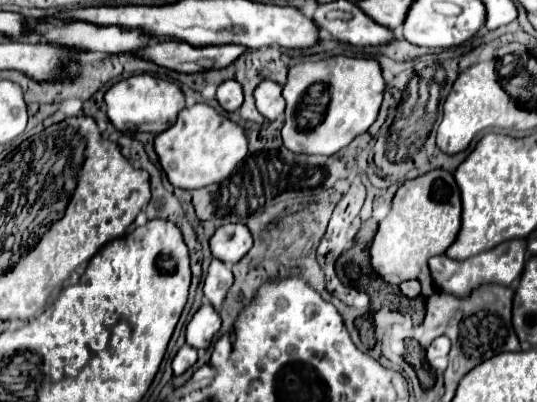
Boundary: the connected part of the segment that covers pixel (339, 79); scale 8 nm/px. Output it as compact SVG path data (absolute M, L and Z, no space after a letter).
M338 55L294 65L282 93L286 99L286 121L280 131L284 145L294 153L334 155L376 121L384 89L386 81L376 59Z

